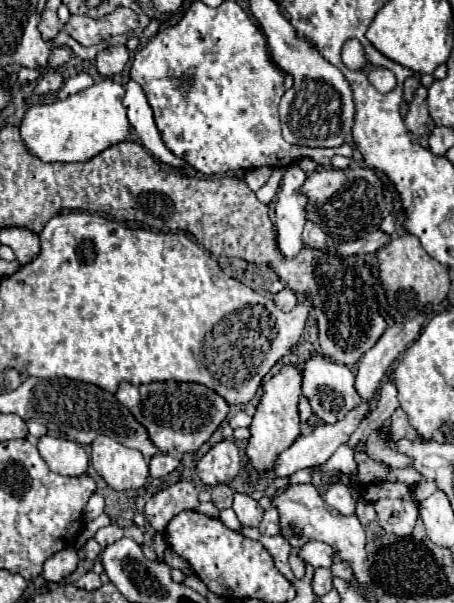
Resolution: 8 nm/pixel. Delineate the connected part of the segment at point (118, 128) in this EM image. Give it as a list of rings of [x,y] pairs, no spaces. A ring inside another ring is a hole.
[[[105,79],[75,95],[57,99],[55,103],[33,105],[19,125],[19,133],[27,151],[45,163],[71,163],[87,161],[107,147],[125,141],[129,135],[129,121],[121,103],[123,95],[125,87],[121,83]]]

